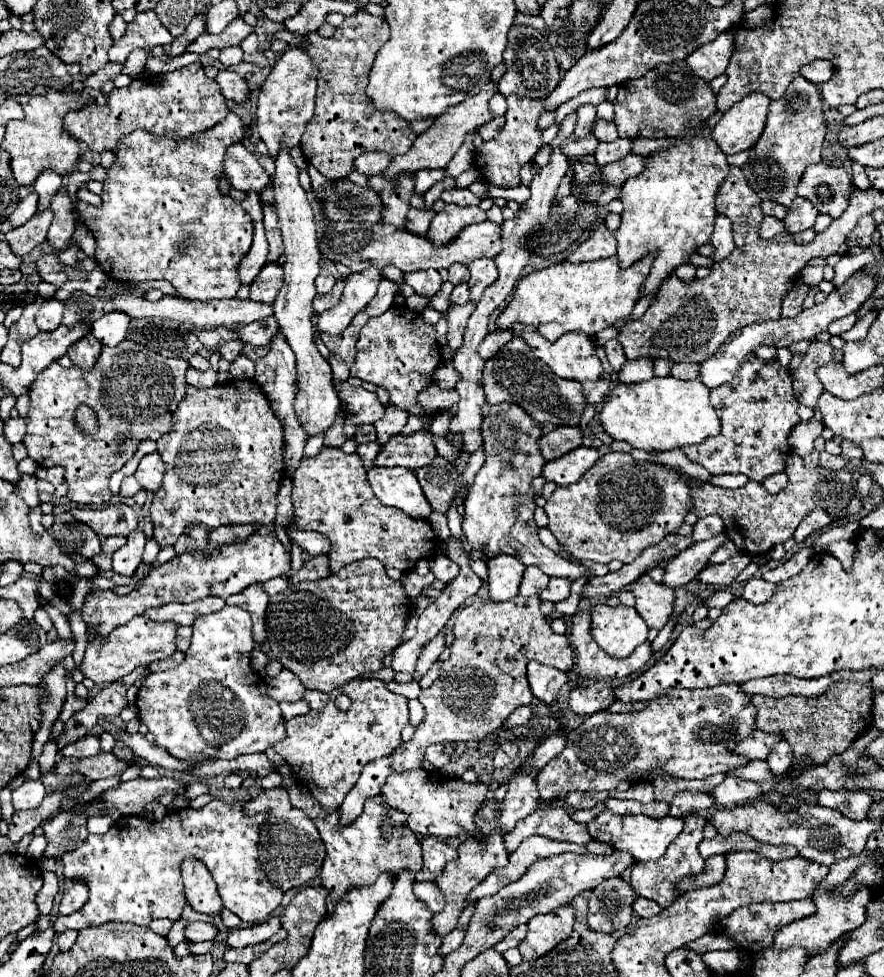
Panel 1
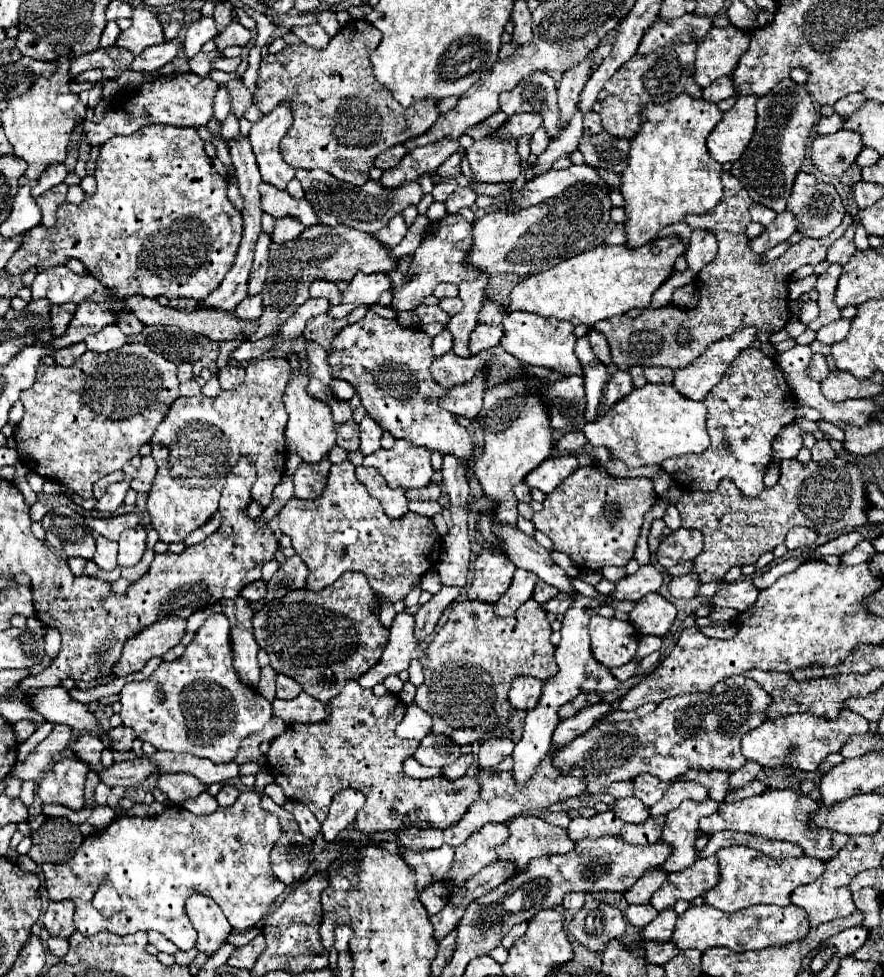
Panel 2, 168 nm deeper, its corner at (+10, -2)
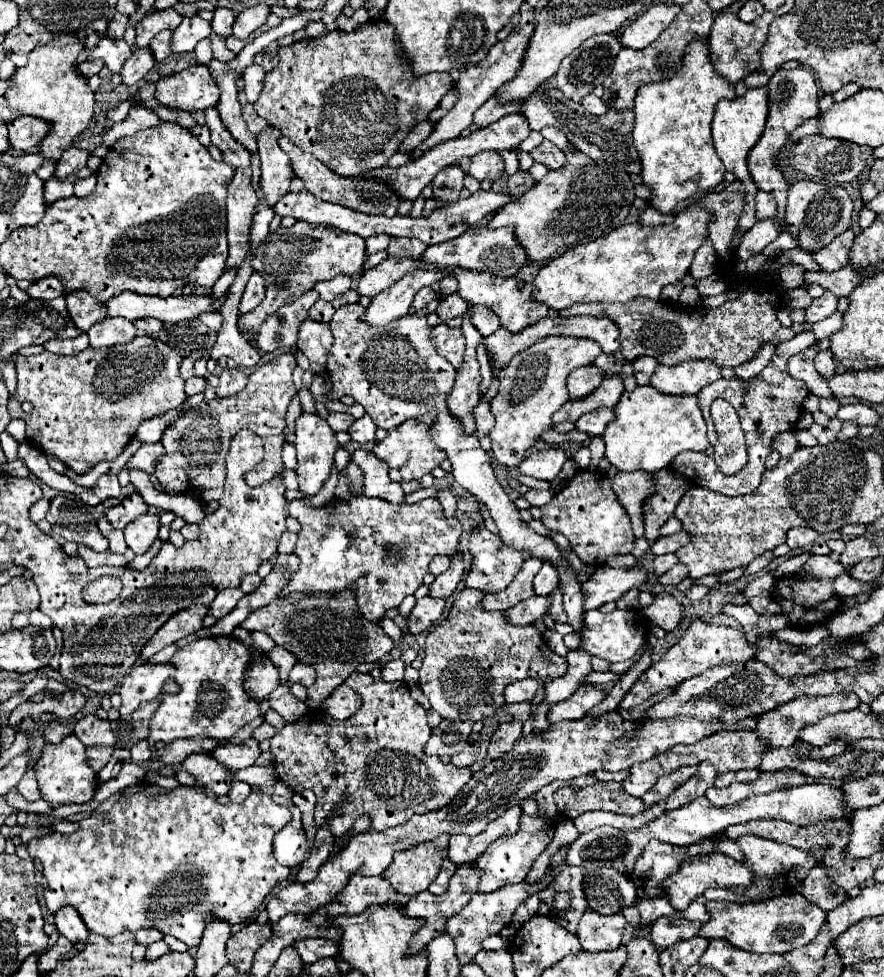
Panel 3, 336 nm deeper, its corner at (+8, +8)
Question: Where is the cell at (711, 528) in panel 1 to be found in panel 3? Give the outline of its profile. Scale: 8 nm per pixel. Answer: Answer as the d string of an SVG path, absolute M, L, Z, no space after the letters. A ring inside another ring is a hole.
M676 533L676 535L670 535L670 537L660 537L654 541L652 545L652 551L654 555L666 555L666 553L676 553L676 549L680 549L682 545L686 545L690 541L690 535L686 533Z

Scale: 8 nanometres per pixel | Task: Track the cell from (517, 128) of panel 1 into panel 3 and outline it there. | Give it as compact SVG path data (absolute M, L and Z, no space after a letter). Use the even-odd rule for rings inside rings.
M484 151L472 157L472 165L468 169L468 175L472 175L478 181L498 181L504 175L504 161L500 153L496 151Z

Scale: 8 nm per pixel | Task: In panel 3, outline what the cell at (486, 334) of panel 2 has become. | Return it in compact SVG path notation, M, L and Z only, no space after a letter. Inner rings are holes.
M470 305L470 307L468 307L468 313L470 313L470 319L472 319L472 325L480 331L482 337L492 335L492 333L500 327L496 313L492 313L492 311L490 311L488 307L484 307L484 305Z

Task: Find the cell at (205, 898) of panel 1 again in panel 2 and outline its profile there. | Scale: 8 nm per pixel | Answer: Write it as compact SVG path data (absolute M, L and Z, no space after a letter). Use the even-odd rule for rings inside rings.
M192 893L186 899L186 915L198 931L196 949L202 953L214 953L232 931L222 909L214 903L214 899L202 893Z

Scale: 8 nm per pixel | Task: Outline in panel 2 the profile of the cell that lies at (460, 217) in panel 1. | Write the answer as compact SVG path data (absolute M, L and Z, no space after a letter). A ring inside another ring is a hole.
M446 215L444 219L440 219L434 225L434 231L430 231L422 239L422 245L412 255L412 263L410 263L410 273L414 275L412 281L408 281L404 287L392 289L394 293L392 307L396 311L414 309L422 303L424 297L432 295L434 287L442 281L460 283L462 279L476 279L482 273L480 269L470 271L470 267L462 267L462 259L466 259L466 251L470 249L470 243L472 243L472 225L462 215Z

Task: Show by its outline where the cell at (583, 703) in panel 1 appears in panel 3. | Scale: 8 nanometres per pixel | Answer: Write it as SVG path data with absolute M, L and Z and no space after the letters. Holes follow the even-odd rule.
M582 685L576 689L576 693L564 701L558 701L550 707L546 713L548 723L560 723L566 719L582 719L594 705L604 701L606 693L592 685Z

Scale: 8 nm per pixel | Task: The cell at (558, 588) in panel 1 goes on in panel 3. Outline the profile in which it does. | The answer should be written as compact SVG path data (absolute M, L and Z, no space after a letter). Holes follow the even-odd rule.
M544 563L540 573L534 577L534 593L536 595L550 595L558 585L558 573L550 563Z

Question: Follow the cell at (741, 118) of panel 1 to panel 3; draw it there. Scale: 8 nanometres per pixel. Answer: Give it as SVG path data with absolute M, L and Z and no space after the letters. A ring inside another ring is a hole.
M748 89L746 95L742 97L734 97L734 99L724 99L718 103L716 107L716 115L712 121L712 137L714 137L714 147L716 153L722 157L722 163L726 165L726 169L730 173L734 173L734 177L744 185L744 209L740 213L740 223L738 223L738 233L744 235L746 231L752 229L752 225L757 222L754 215L754 197L758 193L756 183L752 181L752 175L748 171L748 153L750 149L758 143L760 135L766 129L766 119L768 119L768 91L766 89Z

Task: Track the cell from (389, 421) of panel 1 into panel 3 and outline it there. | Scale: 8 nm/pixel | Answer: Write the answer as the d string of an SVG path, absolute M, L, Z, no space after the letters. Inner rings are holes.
M364 415L362 419L356 419L352 423L352 427L348 429L348 433L350 433L352 441L356 441L356 443L374 443L376 425L374 425L374 421L368 415Z

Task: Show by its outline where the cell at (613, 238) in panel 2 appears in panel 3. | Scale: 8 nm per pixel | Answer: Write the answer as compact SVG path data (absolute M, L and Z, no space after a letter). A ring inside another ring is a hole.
M647 207L638 218L641 225L656 226L659 224L670 224L673 221L673 214L661 214L653 208Z

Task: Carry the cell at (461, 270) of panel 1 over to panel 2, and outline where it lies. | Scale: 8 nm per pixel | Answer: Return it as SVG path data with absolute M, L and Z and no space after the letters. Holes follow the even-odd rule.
M440 283L434 289L434 295L438 299L442 299L442 297L456 297L458 295L458 285L454 285L454 283Z

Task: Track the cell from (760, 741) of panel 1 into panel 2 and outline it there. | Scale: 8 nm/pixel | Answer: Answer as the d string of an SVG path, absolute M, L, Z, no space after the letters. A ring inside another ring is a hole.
M844 709L838 719L818 719L810 713L786 715L774 721L764 721L754 731L742 737L742 755L750 761L756 761L762 767L780 767L782 763L792 765L798 771L816 771L820 761L830 753L840 753L842 745L854 737L868 731L866 719L858 713Z

